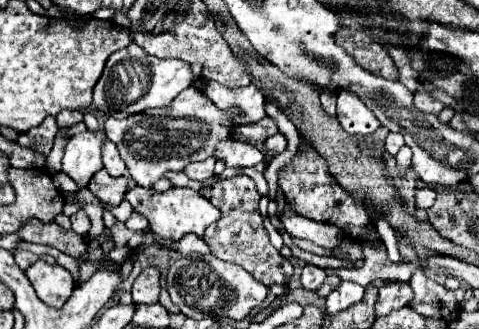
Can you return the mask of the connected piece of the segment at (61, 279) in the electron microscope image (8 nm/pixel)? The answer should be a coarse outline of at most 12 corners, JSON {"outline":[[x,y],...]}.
{"outline":[[36,261],[26,275],[40,301],[60,309],[74,291],[72,275]]}

